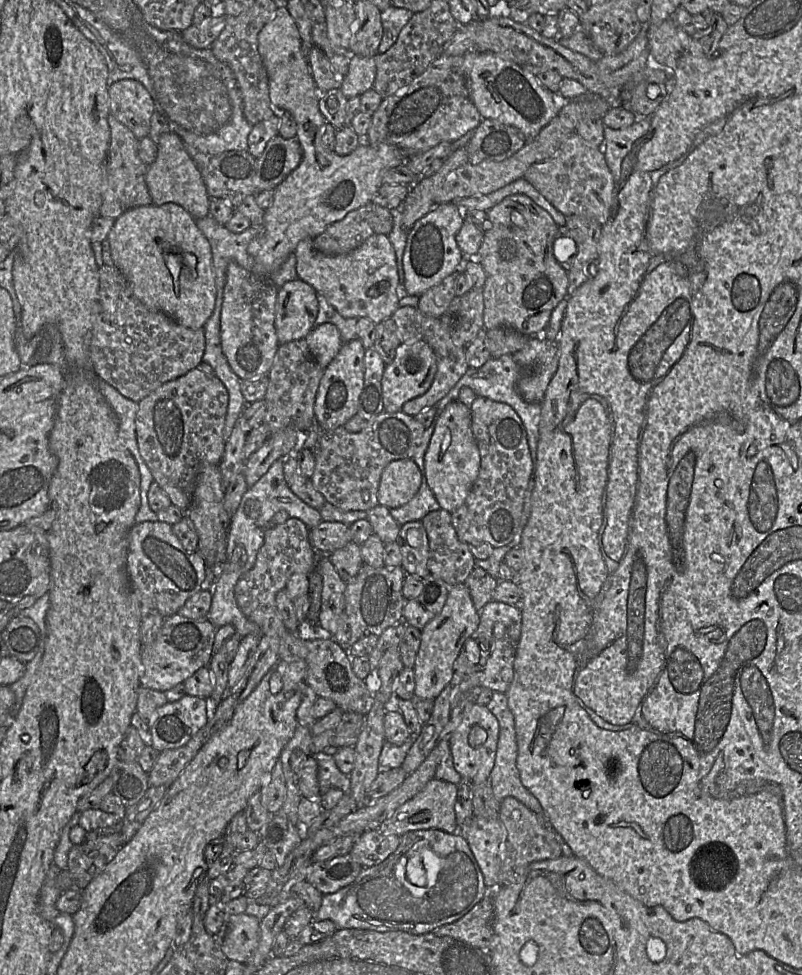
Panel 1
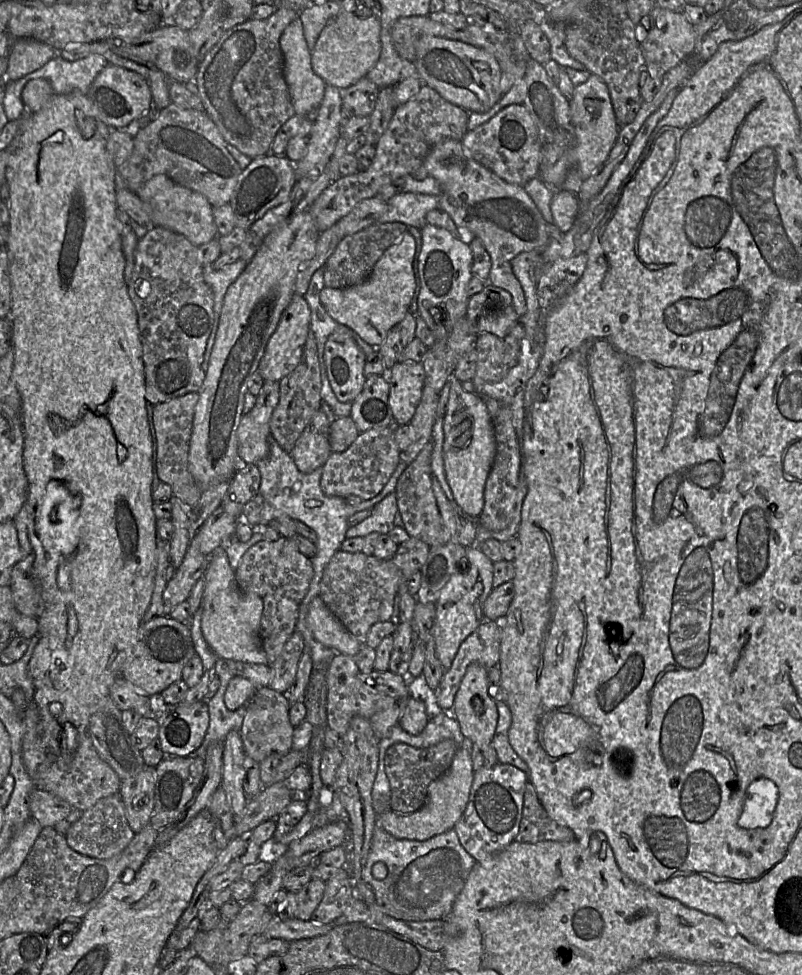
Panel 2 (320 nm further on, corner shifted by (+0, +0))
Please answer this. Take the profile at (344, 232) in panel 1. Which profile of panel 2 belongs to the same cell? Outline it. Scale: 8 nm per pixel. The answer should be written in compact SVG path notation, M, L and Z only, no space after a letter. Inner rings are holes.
M402 222L374 223L343 237L323 267L325 286L347 288L363 283L387 248L395 243L407 229L408 226Z

